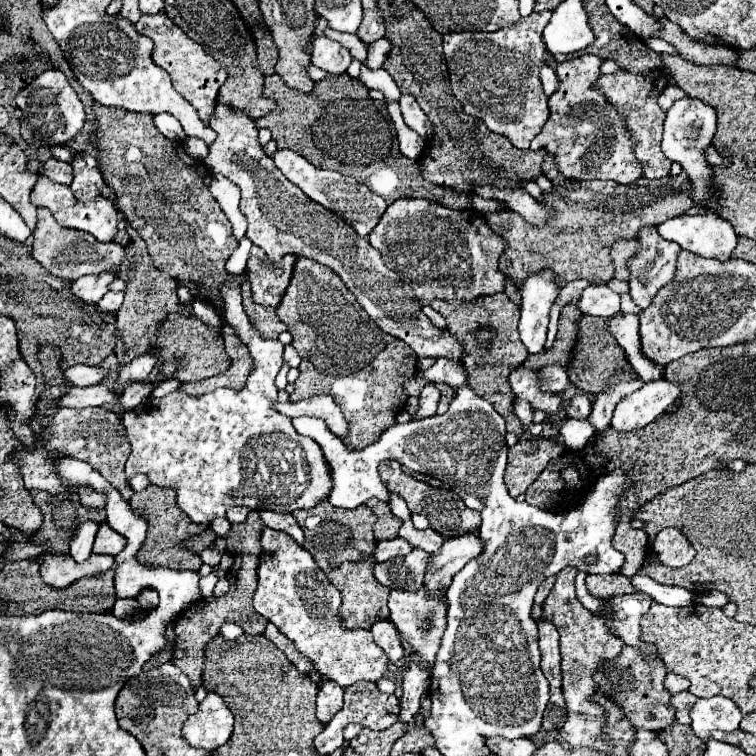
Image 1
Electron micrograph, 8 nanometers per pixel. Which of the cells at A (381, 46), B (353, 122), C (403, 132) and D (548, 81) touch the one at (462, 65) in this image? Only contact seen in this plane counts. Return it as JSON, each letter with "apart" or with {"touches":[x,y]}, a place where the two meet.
{"A":"apart","B":"apart","C":"apart","D":{"touches":[539,79]}}

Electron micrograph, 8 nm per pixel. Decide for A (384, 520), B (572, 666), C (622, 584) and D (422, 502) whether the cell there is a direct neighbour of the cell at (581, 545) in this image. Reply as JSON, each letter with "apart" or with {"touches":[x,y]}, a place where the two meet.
{"A":{"touches":[375,497]},"B":{"touches":[566,567]},"C":{"touches":[602,574]},"D":{"touches":[467,506]}}

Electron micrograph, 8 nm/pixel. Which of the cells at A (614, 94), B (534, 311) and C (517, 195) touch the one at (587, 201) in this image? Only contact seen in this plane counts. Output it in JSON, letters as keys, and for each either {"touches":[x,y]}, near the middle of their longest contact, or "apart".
{"A":{"touches":[655,178]},"B":{"touches":[540,273]},"C":{"touches":[528,221]}}

